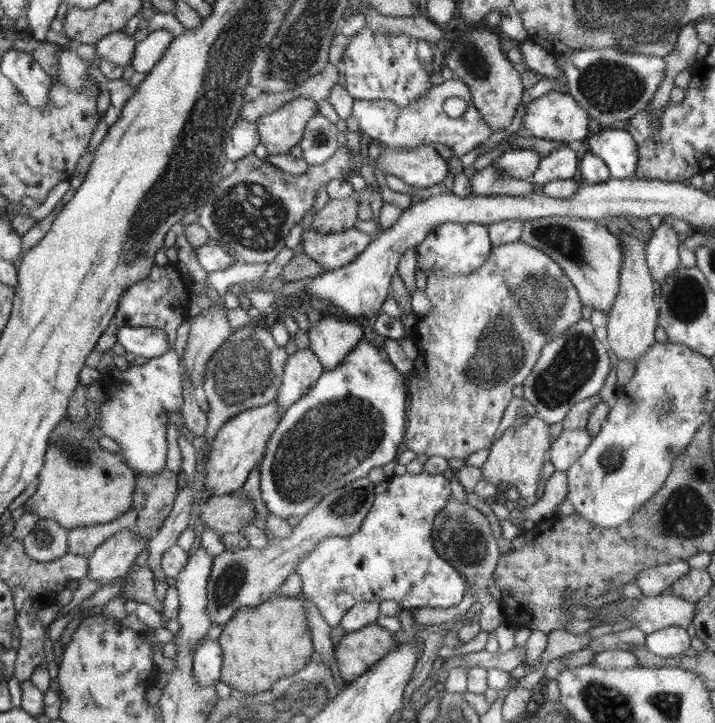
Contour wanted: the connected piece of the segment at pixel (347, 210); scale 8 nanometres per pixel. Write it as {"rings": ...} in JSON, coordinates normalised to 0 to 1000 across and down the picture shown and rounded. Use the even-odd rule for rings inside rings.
{"rings":[[[494,270],[478,277],[462,277],[436,304],[435,315],[443,322],[459,325],[484,320],[495,314],[502,306],[499,289],[502,281],[495,277]]]}

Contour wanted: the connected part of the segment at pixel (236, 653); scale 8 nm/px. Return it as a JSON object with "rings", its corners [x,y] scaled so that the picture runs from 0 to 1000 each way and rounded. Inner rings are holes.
{"rings":[[[389,820],[358,840],[337,841],[312,866],[303,882],[310,892],[309,941],[344,961],[361,961],[379,954],[383,945],[414,932],[434,917],[439,902],[436,877],[422,827]]]}

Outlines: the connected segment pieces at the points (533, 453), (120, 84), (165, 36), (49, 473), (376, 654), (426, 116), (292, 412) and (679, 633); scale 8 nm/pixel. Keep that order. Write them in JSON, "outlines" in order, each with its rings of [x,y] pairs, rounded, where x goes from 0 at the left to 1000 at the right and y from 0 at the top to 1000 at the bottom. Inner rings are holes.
{"outlines":[[[[741,577],[727,589],[713,589],[702,603],[688,613],[680,639],[673,646],[678,664],[688,671],[706,669],[722,675],[729,689],[737,694],[748,692],[757,680],[757,650],[761,625],[769,620],[768,586],[752,577]]],[[[120,84],[120,90],[129,108],[154,127],[154,147],[144,162],[144,166],[154,174],[165,166],[175,141],[187,130],[190,122],[172,109],[154,111],[148,108],[140,95],[126,84]]],[[[232,40],[214,41],[206,53],[189,61],[183,91],[193,100],[210,100],[243,53],[243,47]]],[[[98,578],[81,584],[67,606],[53,665],[53,678],[34,694],[34,708],[48,710],[56,718],[77,719],[91,732],[148,725],[171,714],[187,697],[192,669],[190,653],[176,645],[165,628],[145,622],[129,609],[123,578],[109,586],[98,584]]],[[[527,860],[492,876],[481,876],[467,905],[481,945],[505,936],[534,907],[557,896],[557,891],[557,884]]],[[[641,108],[601,118],[594,129],[568,148],[559,148],[551,140],[540,137],[495,137],[492,158],[499,163],[506,184],[515,185],[522,194],[537,196],[545,207],[582,205],[596,199],[606,203],[608,199],[624,199],[638,217],[646,217],[681,196],[688,184],[683,170],[674,167],[673,158],[663,148],[657,120]],[[638,133],[652,141],[652,152],[643,162],[631,163],[621,154],[621,141]]],[[[509,467],[505,469],[505,473],[497,480],[497,484],[492,484],[490,490],[476,501],[476,506],[470,506],[467,512],[453,510],[439,534],[435,534],[434,539],[411,556],[411,559],[408,559],[408,562],[406,562],[406,564],[392,577],[389,589],[383,593],[383,599],[380,599],[378,607],[375,607],[371,628],[361,640],[365,663],[365,689],[376,708],[383,708],[386,714],[397,719],[403,719],[403,716],[408,716],[408,714],[422,716],[422,714],[428,714],[428,711],[431,711],[456,683],[469,680],[485,672],[490,667],[502,664],[501,661],[513,660],[515,653],[517,653],[520,647],[529,647],[529,645],[536,646],[538,642],[548,639],[565,618],[565,600],[568,598],[571,566],[569,535],[568,521],[562,520],[562,517],[554,512],[554,508],[545,501],[536,481],[519,479]]],[[[934,866],[916,871],[902,881],[902,893],[912,905],[937,910],[965,896],[965,880],[954,866]]]]}

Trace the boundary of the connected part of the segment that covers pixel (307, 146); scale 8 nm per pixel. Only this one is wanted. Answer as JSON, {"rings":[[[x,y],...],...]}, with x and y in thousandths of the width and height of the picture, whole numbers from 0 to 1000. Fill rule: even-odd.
{"rings":[[[445,156],[431,166],[425,185],[418,196],[422,219],[432,228],[453,227],[474,203],[474,181],[470,173]]]}

